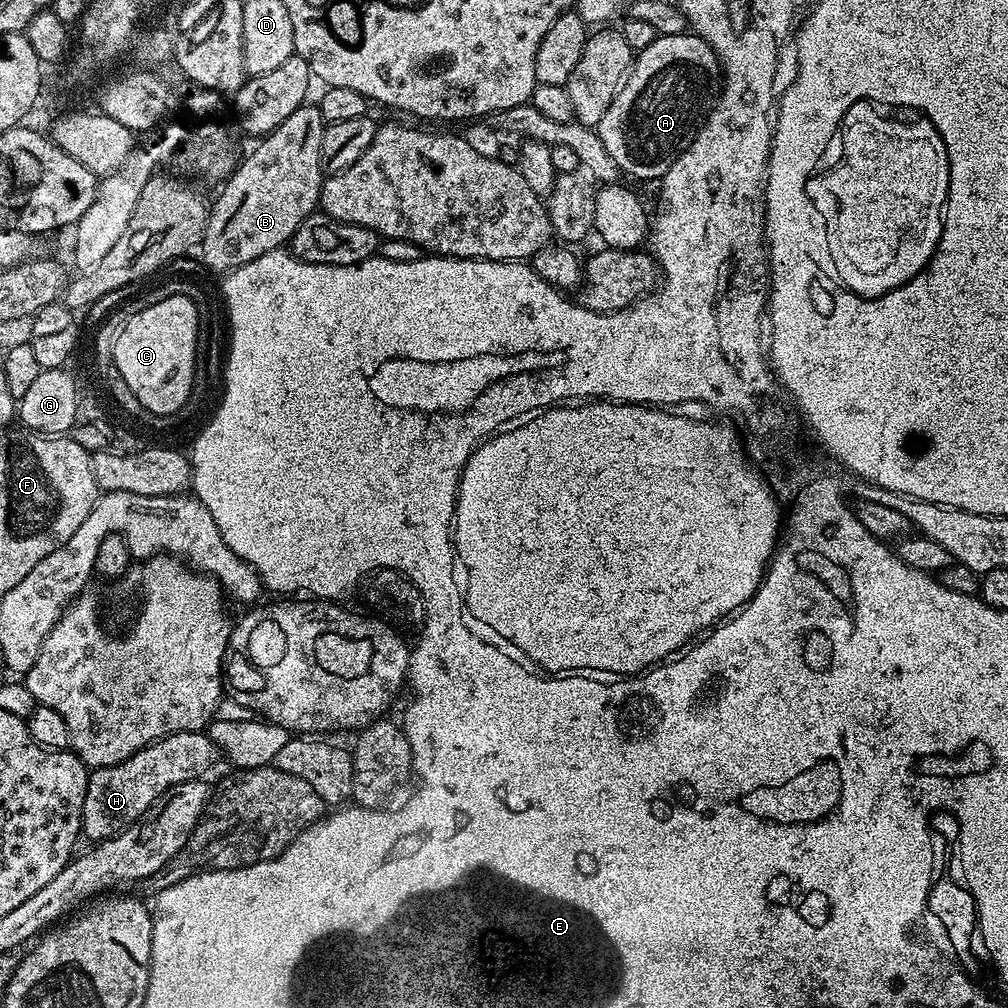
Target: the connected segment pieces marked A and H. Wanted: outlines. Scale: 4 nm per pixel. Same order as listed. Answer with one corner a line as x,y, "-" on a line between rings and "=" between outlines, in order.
683,32
682,34
674,34
673,36
657,35
654,42
650,42
650,46
646,46
646,50
635,53
632,67
628,69
628,74
624,78
623,84
616,92
614,102
610,102
610,110
606,110
606,114
602,114
602,122
598,126
598,133
602,140
606,151
613,158
614,162
619,166
621,173
625,177
633,176
636,180
653,180
659,181
670,170
670,166
676,161
677,156
681,152
685,152
690,146
690,142
694,142
694,138
700,132
700,126
704,123
709,112
716,107
716,101
720,95
722,87
722,69
720,60
714,54
714,50
700,36
=
179,732
178,734
170,734
166,738
156,740
153,744
148,744
142,750
138,750
130,758
126,758
122,762
118,762
114,766
106,766
105,768
93,768
88,774
88,789
86,790
86,802
82,806
82,832
85,837
89,836
89,841
99,842
102,840
108,840
112,836
117,836
123,828
128,828
130,825
139,820
143,816
144,811
149,808
150,805
157,800
164,792
169,792
174,786
178,786
182,782
190,782
191,780
199,780
212,768
212,763
215,762
216,756
218,757
218,749
216,743
204,732

